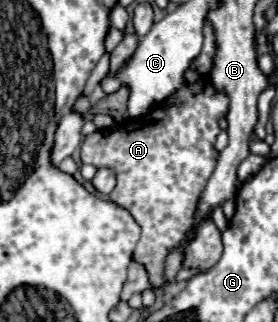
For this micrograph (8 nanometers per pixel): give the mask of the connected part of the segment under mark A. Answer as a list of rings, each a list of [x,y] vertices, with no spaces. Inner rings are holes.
[[[204,21],[204,45],[200,55],[190,63],[190,67],[184,73],[184,85],[174,91],[164,105],[152,109],[144,117],[138,119],[128,119],[112,129],[102,129],[94,131],[92,135],[84,137],[82,149],[80,149],[80,159],[82,163],[90,163],[94,167],[108,167],[116,173],[116,187],[110,193],[110,201],[126,209],[134,221],[142,229],[142,237],[136,245],[136,255],[132,251],[132,259],[140,265],[144,265],[152,289],[158,289],[164,285],[164,261],[166,255],[172,249],[184,249],[184,269],[196,269],[200,273],[212,269],[216,261],[222,257],[222,233],[214,225],[212,217],[196,221],[196,205],[200,201],[200,193],[206,187],[208,177],[212,175],[216,161],[218,161],[218,151],[214,149],[216,137],[220,133],[218,121],[226,117],[228,113],[228,95],[222,91],[216,91],[210,81],[210,71],[214,65],[214,55],[216,55],[216,35],[210,25],[210,21]],[[194,231],[194,237],[186,241],[186,235]]]

